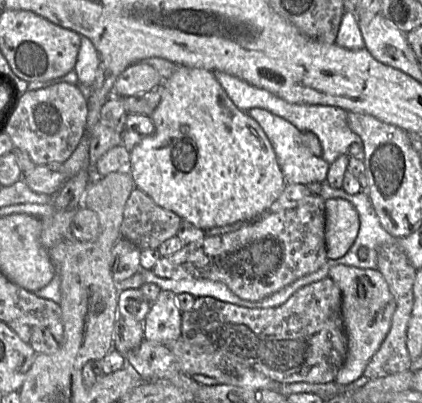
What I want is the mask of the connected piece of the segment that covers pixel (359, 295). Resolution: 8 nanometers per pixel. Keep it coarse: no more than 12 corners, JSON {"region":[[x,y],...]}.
{"region":[[336,265],[348,338],[334,382],[359,379],[396,308],[378,269]]}

